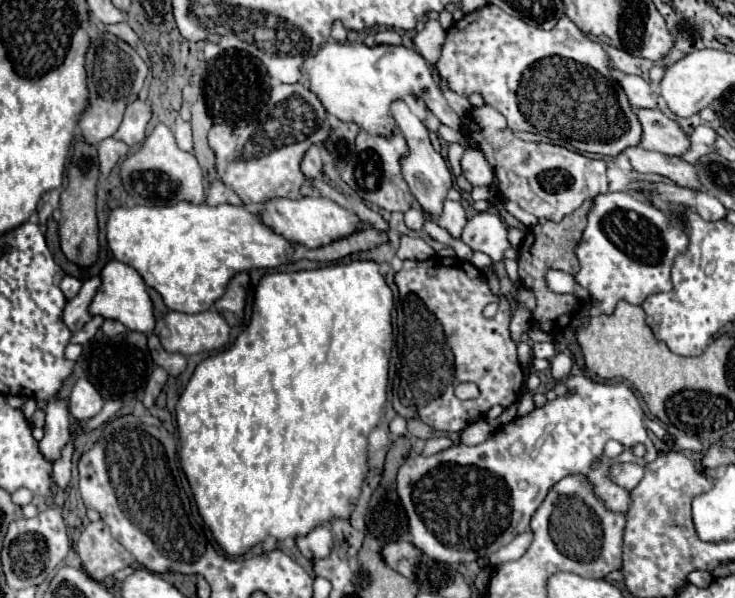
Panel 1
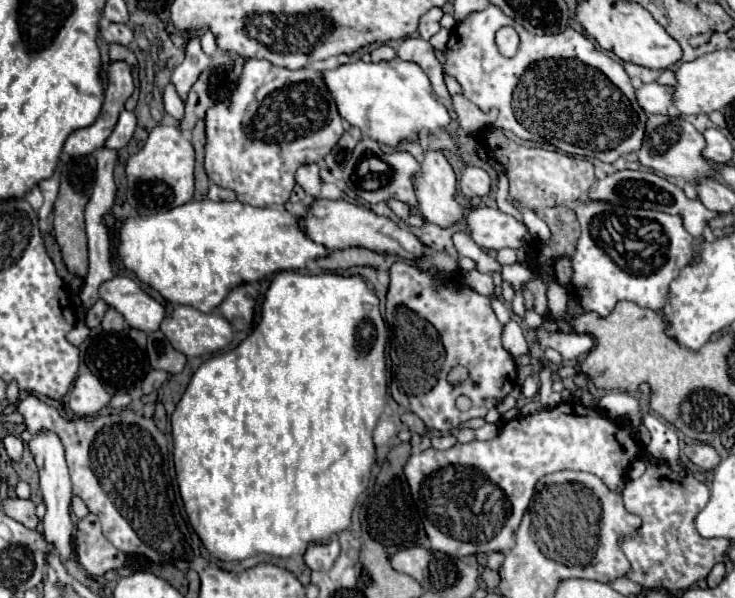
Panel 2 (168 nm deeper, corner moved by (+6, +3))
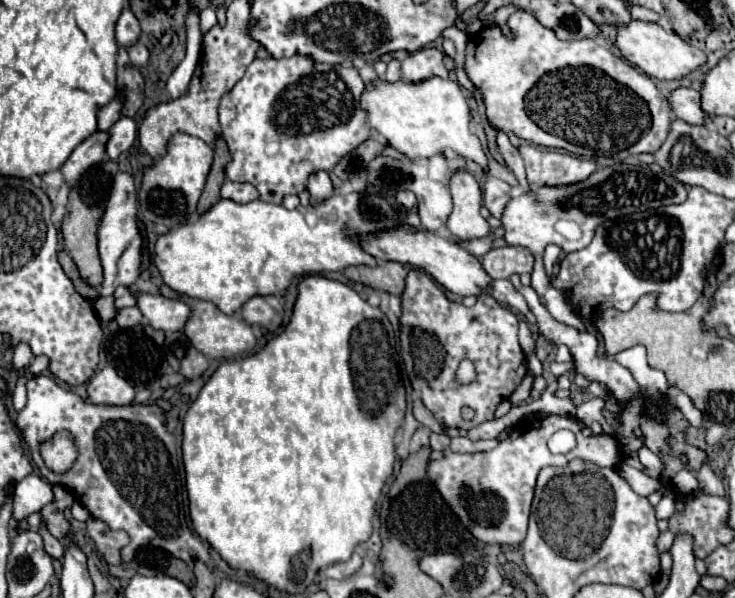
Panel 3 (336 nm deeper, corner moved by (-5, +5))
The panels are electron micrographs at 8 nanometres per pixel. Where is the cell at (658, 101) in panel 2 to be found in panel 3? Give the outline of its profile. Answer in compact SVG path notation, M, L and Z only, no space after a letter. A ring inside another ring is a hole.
M678 88L670 96L670 108L676 118L688 124L704 124L706 114L700 110L700 94L694 88Z

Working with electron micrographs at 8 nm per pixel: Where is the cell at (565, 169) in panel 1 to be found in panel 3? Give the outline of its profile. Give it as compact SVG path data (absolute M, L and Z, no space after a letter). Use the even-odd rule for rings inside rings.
M524 144L520 148L520 154L526 162L528 184L532 188L574 184L574 182L586 180L596 170L594 160L578 158L558 150Z

